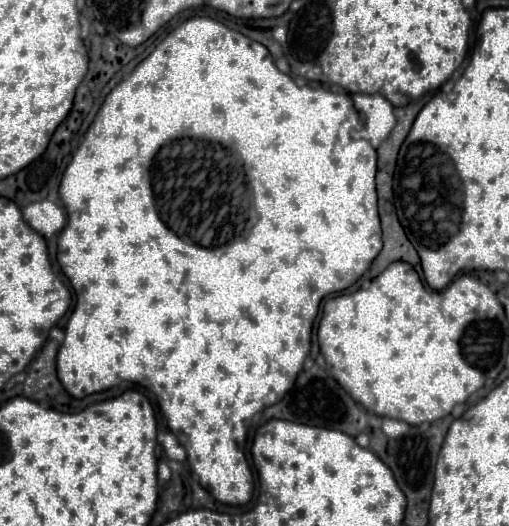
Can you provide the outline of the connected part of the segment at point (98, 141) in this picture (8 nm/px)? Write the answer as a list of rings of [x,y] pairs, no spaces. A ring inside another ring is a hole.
[[[192,17],[192,19],[184,21],[178,29],[174,29],[142,63],[138,63],[138,67],[132,71],[132,75],[126,81],[116,85],[108,93],[108,97],[104,99],[104,105],[100,107],[94,123],[88,129],[88,137],[84,137],[84,143],[74,153],[74,157],[72,157],[70,165],[66,167],[64,177],[60,181],[60,199],[68,211],[68,225],[64,227],[64,231],[58,237],[58,263],[60,263],[64,275],[68,277],[72,291],[76,296],[74,311],[72,311],[68,325],[66,325],[66,339],[58,351],[58,377],[64,385],[64,389],[76,399],[84,399],[86,395],[106,391],[110,387],[120,385],[122,381],[138,383],[138,385],[146,387],[148,391],[152,391],[154,395],[158,395],[158,405],[160,405],[160,409],[168,421],[168,427],[178,437],[182,447],[186,449],[188,463],[190,463],[192,471],[198,475],[200,485],[204,489],[208,489],[220,503],[246,505],[253,495],[253,475],[244,450],[247,444],[245,441],[247,440],[248,427],[256,413],[278,403],[292,389],[292,385],[294,385],[298,373],[302,371],[302,365],[310,353],[310,335],[312,335],[312,323],[314,323],[318,309],[320,309],[318,305],[322,303],[324,297],[328,297],[332,293],[340,293],[340,291],[348,289],[350,285],[354,285],[370,269],[372,261],[382,251],[382,231],[380,231],[380,219],[378,219],[376,181],[374,181],[376,179],[376,149],[370,143],[366,143],[366,139],[362,139],[358,135],[360,129],[362,129],[362,119],[360,119],[360,113],[354,109],[350,95],[332,93],[324,87],[312,89],[308,85],[296,85],[292,81],[292,77],[288,77],[286,73],[280,73],[276,69],[274,59],[270,57],[268,49],[264,45],[260,45],[258,41],[252,41],[238,31],[230,31],[228,27],[224,27],[222,23],[218,23],[210,17]],[[236,421],[245,421],[247,428],[234,428]]]

